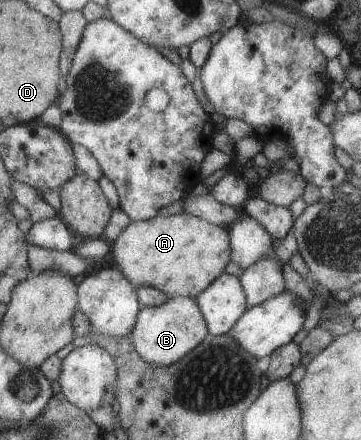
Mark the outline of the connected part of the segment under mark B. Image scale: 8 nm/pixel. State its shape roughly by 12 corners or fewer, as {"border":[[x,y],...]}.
{"border":[[196,299],[142,306],[130,337],[144,361],[169,367],[209,331]]}

